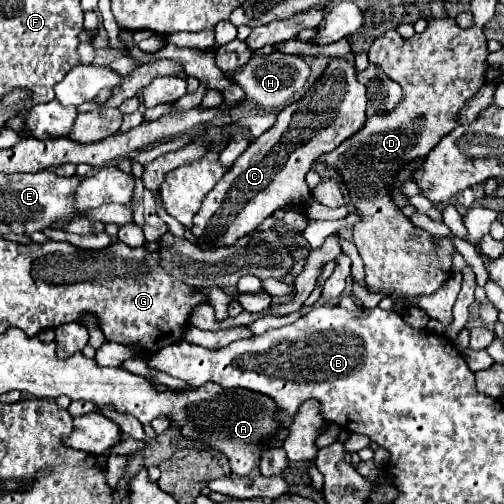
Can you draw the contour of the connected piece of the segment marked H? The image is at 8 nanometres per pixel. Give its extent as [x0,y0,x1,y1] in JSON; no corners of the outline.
[234,52,312,108]

